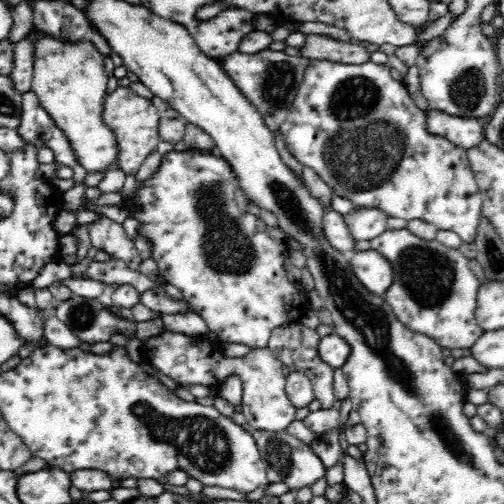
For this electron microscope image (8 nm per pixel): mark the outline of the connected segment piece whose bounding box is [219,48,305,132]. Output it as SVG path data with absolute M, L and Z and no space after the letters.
M264 49L254 54L233 52L219 59L222 69L228 73L242 95L261 113L265 124L273 132L287 120L294 100L304 81L305 69L299 55L290 56L284 51Z

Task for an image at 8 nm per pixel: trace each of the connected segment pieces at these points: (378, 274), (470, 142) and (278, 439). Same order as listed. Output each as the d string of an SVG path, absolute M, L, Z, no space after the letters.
M376 249L356 251L349 255L352 269L370 292L383 296L394 282L394 267Z
M438 110L427 112L427 130L466 150L477 148L485 140L480 120L451 116Z
M253 431L260 454L263 457L268 482L284 482L290 492L298 492L302 488L312 488L318 480L322 480L327 472L326 465L316 451L304 441L286 432Z

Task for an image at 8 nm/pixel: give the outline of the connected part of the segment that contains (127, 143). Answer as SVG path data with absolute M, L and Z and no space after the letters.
M118 87L109 94L104 104L103 121L116 132L117 140L120 142L121 156L118 168L128 176L136 176L140 172L144 161L150 154L158 151L158 144L161 142L159 127L162 113L154 106L151 99L139 96L129 87Z

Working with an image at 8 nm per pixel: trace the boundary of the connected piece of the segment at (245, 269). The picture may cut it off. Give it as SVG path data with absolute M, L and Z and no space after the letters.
M189 149L184 152L172 151L164 154L161 167L155 177L142 183L142 188L137 197L130 199L126 207L129 212L128 218L139 219L145 223L138 231L153 242L153 258L158 263L160 274L164 277L165 282L172 284L182 292L183 297L194 305L194 309L207 322L207 327L216 332L220 341L243 344L248 346L248 349L262 349L267 348L269 338L275 328L288 323L298 323L310 308L306 296L307 291L298 280L292 279L290 275L286 274L284 266L287 264L287 255L291 251L289 246L286 244L279 245L266 235L266 224L260 218L248 213L248 204L250 204L250 200L240 190L231 166L224 159L216 154L200 153Z

